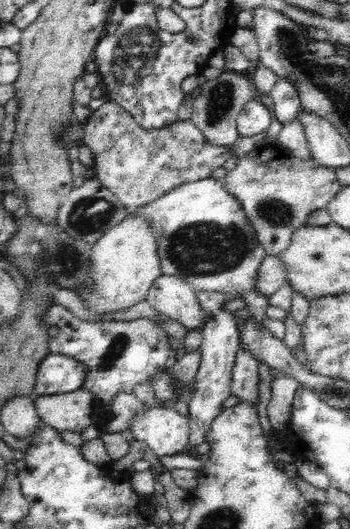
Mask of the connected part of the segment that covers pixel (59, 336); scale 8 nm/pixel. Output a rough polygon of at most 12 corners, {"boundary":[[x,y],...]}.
{"boundary":[[59,304],[41,315],[49,352],[86,366],[93,419],[106,432],[111,400],[165,365],[169,335],[147,317],[86,321]]}

